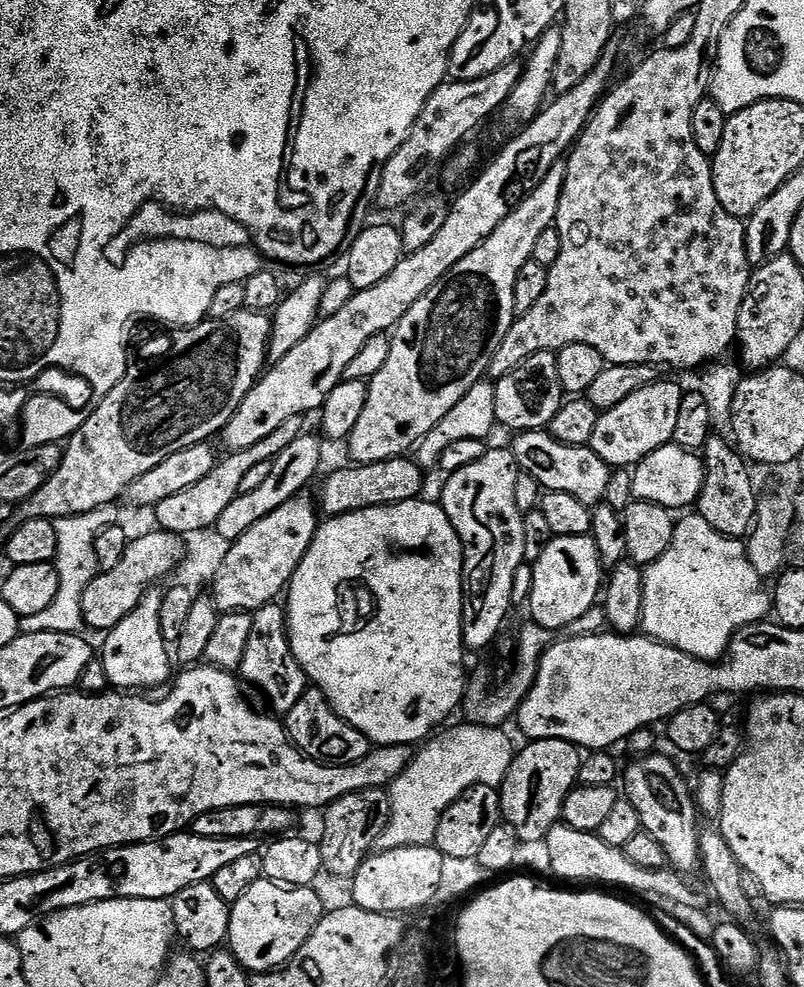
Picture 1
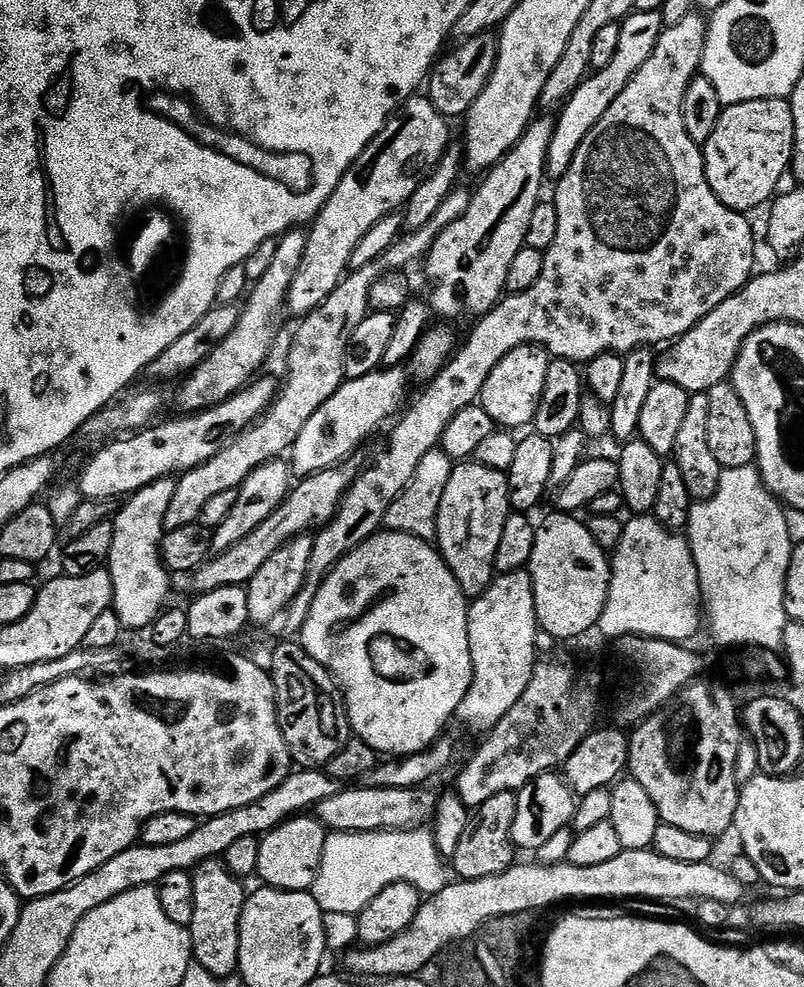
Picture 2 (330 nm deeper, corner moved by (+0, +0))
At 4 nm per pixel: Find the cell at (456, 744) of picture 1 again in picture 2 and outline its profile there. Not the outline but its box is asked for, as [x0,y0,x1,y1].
[311,826,450,917]

